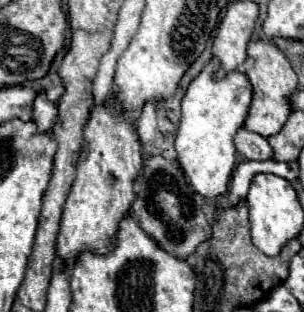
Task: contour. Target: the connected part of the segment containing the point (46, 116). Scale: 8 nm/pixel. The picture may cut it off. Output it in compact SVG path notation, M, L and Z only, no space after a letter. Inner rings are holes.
M40 94L36 100L34 100L34 122L38 126L40 132L46 132L52 128L54 120L58 118L58 104L48 100L46 94Z

